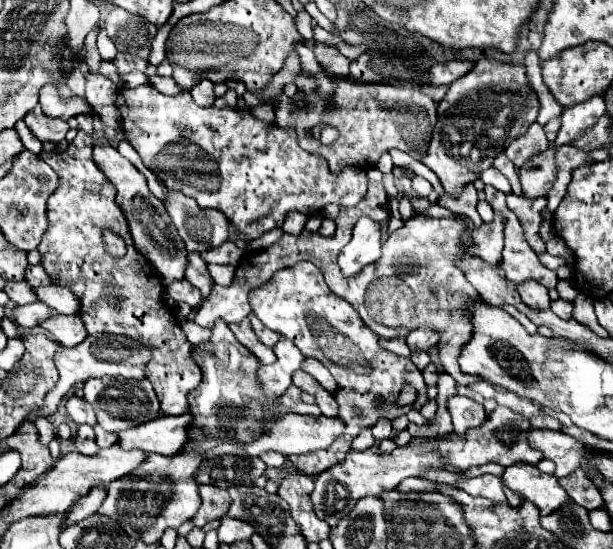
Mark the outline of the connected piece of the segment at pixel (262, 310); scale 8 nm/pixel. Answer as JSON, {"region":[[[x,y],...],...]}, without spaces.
{"region":[[[300,261],[290,269],[282,269],[268,283],[250,291],[250,305],[254,315],[268,329],[290,339],[302,355],[318,359],[332,373],[336,379],[334,399],[340,405],[338,419],[346,423],[344,437],[348,445],[358,437],[360,429],[374,427],[376,421],[384,417],[376,401],[392,405],[402,383],[412,383],[418,389],[418,399],[412,405],[414,409],[420,409],[428,401],[422,371],[418,371],[412,359],[382,349],[378,345],[380,337],[364,325],[348,301],[328,289],[322,271],[310,261]]]}

